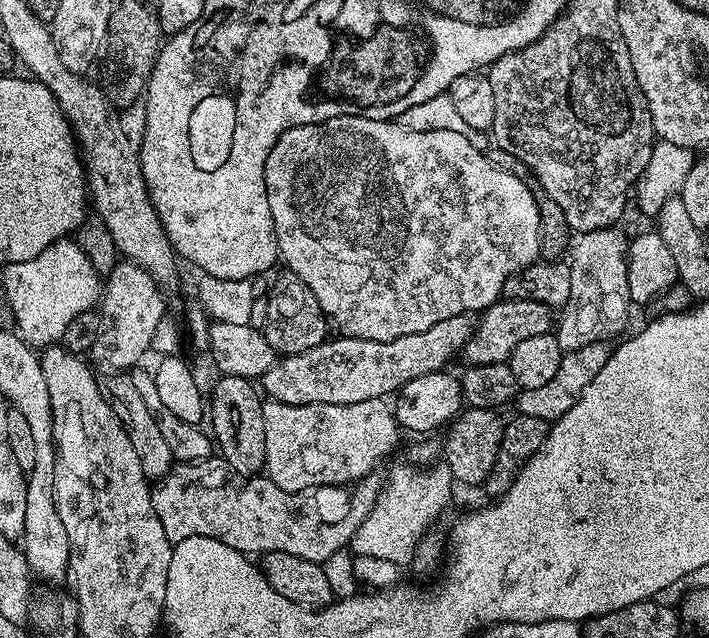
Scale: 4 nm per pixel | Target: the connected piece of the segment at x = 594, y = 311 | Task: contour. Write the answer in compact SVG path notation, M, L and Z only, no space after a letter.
M613 226L582 232L571 241L570 256L572 252L572 260L567 261L570 270L570 298L564 303L558 316L558 323L554 328L558 346L564 352L573 352L582 346L607 341L609 339L607 336L622 331L624 323L628 320L628 308L630 309L632 299L628 289L628 246L630 240L627 235L624 237L618 229L619 227Z

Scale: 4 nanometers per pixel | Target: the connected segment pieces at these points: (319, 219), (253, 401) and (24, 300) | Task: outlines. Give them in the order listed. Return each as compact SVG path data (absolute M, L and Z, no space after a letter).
M339 116L338 118L330 118L326 122L294 126L293 128L287 128L278 138L278 142L274 142L274 146L270 150L270 158L266 158L266 174L264 177L266 178L266 194L270 198L270 214L274 218L274 234L276 235L276 247L279 259L281 261L285 260L288 263L285 265L318 298L320 311L325 313L327 319L335 327L337 324L340 327L339 331L345 336L386 342L394 338L402 338L406 334L418 334L422 330L430 330L430 326L434 326L434 322L443 322L446 318L454 318L455 316L463 316L465 314L479 314L501 299L500 291L506 282L506 278L510 278L510 274L514 274L519 268L525 268L528 264L536 263L540 256L540 219L538 218L538 206L534 202L530 190L526 190L526 186L522 182L518 182L518 178L514 178L514 174L510 174L506 170L494 166L494 162L490 162L487 154L474 146L471 136L463 136L454 130L426 130L425 132L406 130L398 122L375 120L374 118L366 118L365 116Z
M221 375L219 379L212 388L212 396L210 392L210 432L215 447L224 455L225 462L237 472L237 477L247 478L263 473L266 462L266 430L262 422L264 405L261 393L249 377Z
M72 238L46 246L38 258L9 264L3 272L2 286L6 290L6 298L10 298L16 319L15 331L20 339L36 350L55 345L66 326L70 326L70 318L93 311L102 296L101 273L94 270L90 258L86 258L84 251Z

